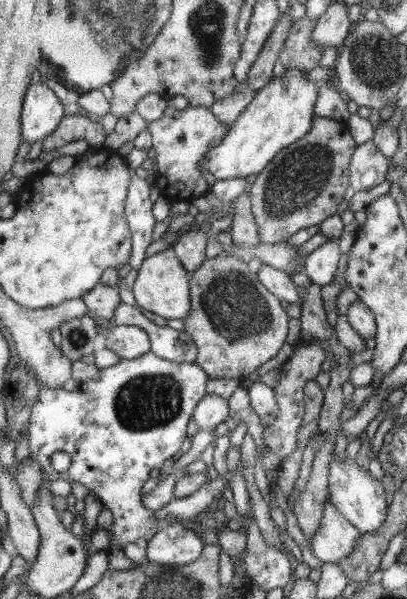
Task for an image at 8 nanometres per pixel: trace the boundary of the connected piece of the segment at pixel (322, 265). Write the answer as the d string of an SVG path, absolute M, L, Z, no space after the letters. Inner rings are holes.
M329 240L305 258L303 272L307 274L311 284L322 287L333 281L341 256L339 242Z

